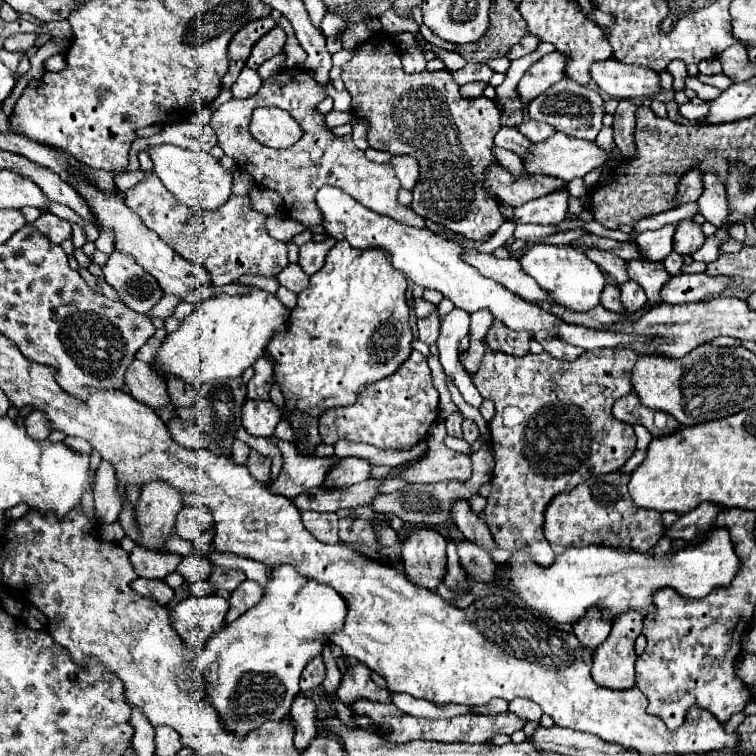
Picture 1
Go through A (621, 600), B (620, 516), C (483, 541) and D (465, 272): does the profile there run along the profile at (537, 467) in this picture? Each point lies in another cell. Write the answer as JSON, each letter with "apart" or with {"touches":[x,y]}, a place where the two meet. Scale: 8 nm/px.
{"A":{"touches":[533,562]},"B":{"touches":[562,492]},"C":{"touches":[489,531]},"D":{"touches":[604,347]}}

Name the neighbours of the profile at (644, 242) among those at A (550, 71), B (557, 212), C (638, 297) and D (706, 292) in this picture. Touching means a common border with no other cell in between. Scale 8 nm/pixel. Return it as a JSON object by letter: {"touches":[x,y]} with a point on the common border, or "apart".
{"A":"apart","B":"apart","C":"apart","D":"apart"}

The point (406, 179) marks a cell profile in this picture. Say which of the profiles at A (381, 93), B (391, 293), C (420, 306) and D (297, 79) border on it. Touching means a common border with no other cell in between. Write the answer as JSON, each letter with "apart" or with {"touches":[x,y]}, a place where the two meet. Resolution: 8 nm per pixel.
{"A":{"touches":[416,163]},"B":"apart","C":"apart","D":{"touches":[395,174]}}

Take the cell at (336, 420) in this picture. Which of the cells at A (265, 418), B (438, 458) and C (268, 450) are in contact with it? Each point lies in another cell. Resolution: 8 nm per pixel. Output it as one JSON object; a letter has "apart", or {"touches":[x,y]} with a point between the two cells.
{"A":"apart","B":{"touches":[430,429]},"C":"apart"}

